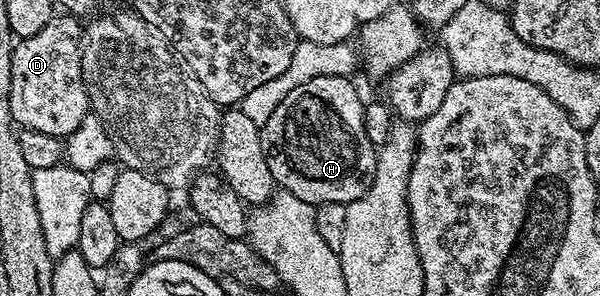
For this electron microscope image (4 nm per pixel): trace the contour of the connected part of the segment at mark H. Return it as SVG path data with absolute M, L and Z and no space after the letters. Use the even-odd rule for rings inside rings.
M313 76L313 80L305 80L305 84L297 84L277 108L269 116L269 120L262 123L260 136L261 148L263 149L265 160L268 161L269 171L272 172L272 179L276 187L282 188L286 193L297 196L297 200L305 200L312 204L321 202L356 202L363 193L371 187L371 182L375 179L375 160L377 157L376 143L371 143L371 138L367 135L367 126L363 123L363 102L359 99L359 94L350 86L350 81L341 76Z

